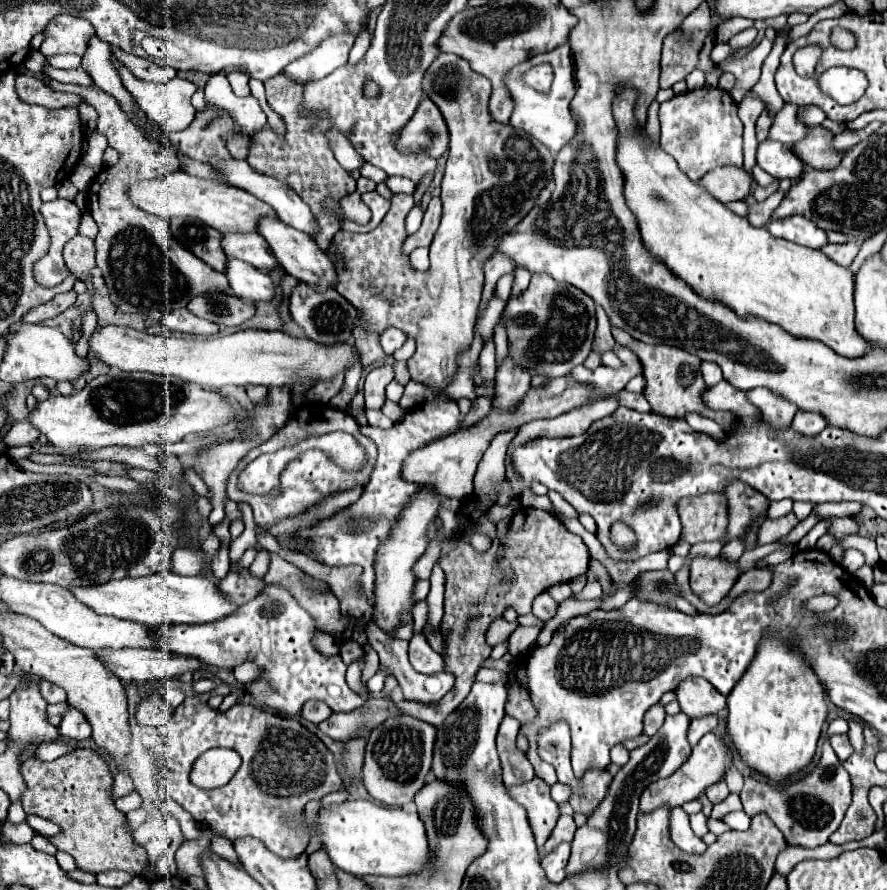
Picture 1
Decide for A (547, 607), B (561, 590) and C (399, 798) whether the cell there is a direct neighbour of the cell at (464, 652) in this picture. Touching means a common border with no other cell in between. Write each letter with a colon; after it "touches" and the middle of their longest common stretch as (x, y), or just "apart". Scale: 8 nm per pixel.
A: touches (534, 600)
B: touches (554, 584)
C: touches (420, 719)

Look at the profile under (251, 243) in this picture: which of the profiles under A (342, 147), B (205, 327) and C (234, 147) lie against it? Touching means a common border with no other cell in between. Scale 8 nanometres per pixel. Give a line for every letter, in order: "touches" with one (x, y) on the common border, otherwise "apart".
A: apart
B: apart
C: apart

